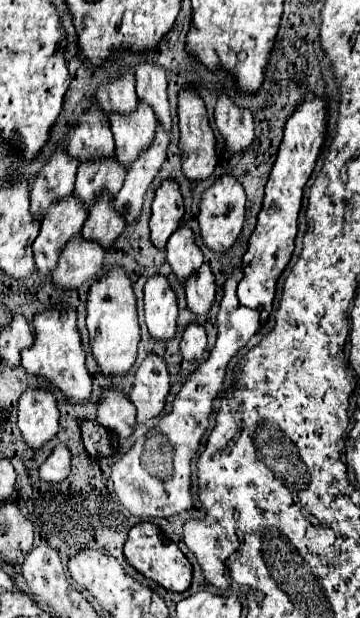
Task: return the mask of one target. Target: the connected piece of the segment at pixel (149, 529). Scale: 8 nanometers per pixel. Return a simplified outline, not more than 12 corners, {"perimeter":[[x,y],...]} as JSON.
{"perimeter":[[158,525],[130,529],[126,559],[168,591],[186,591],[192,563]]}

